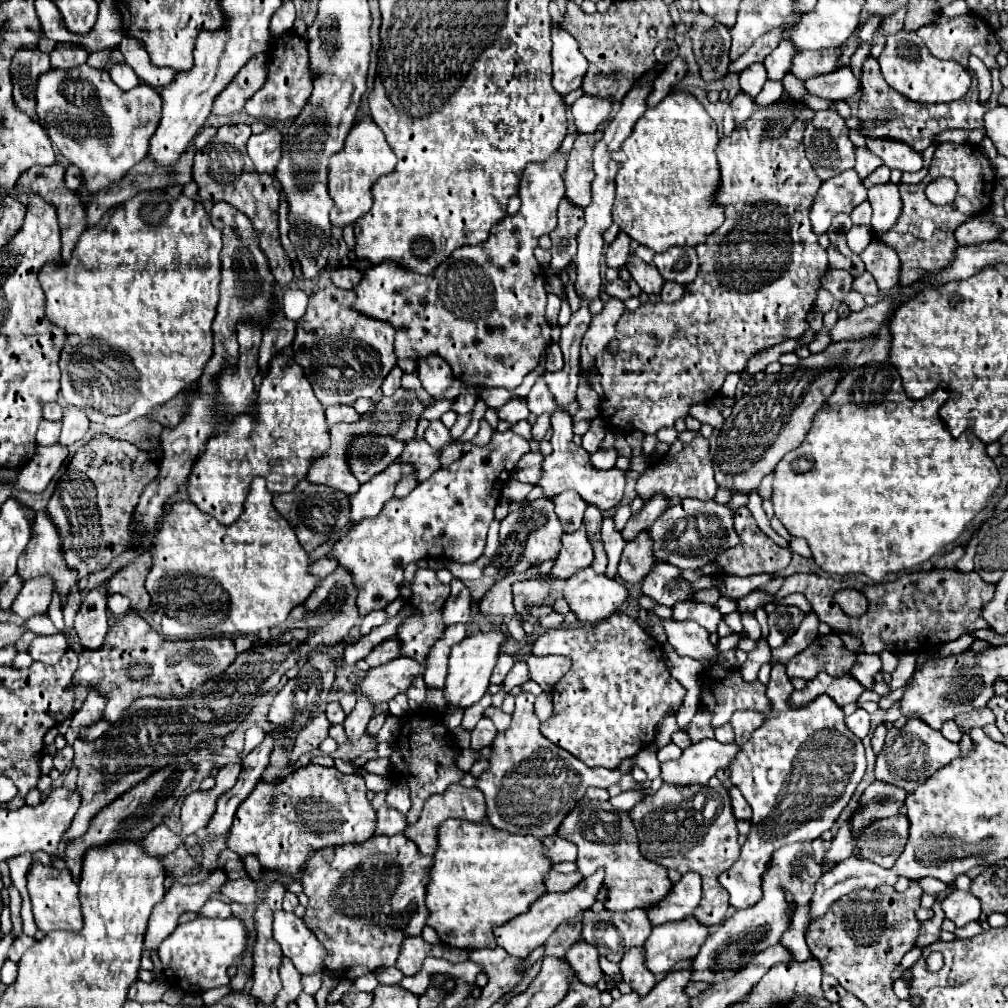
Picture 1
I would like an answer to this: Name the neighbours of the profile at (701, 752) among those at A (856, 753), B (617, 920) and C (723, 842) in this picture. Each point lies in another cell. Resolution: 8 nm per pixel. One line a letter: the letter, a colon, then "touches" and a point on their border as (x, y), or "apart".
A: touches (734, 757)
B: apart
C: touches (690, 783)

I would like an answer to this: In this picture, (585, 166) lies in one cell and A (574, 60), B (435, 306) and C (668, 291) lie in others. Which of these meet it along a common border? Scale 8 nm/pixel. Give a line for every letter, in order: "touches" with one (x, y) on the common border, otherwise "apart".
A: apart
B: touches (563, 178)
C: apart

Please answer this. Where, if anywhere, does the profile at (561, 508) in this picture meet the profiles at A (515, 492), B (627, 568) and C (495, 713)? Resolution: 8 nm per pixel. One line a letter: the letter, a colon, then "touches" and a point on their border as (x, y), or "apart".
A: apart
B: apart
C: apart

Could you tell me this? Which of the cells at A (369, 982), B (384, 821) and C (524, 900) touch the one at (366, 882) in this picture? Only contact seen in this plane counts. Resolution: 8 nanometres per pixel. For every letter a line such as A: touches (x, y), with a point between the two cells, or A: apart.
A: touches (363, 974)
B: touches (387, 835)
C: touches (426, 891)

